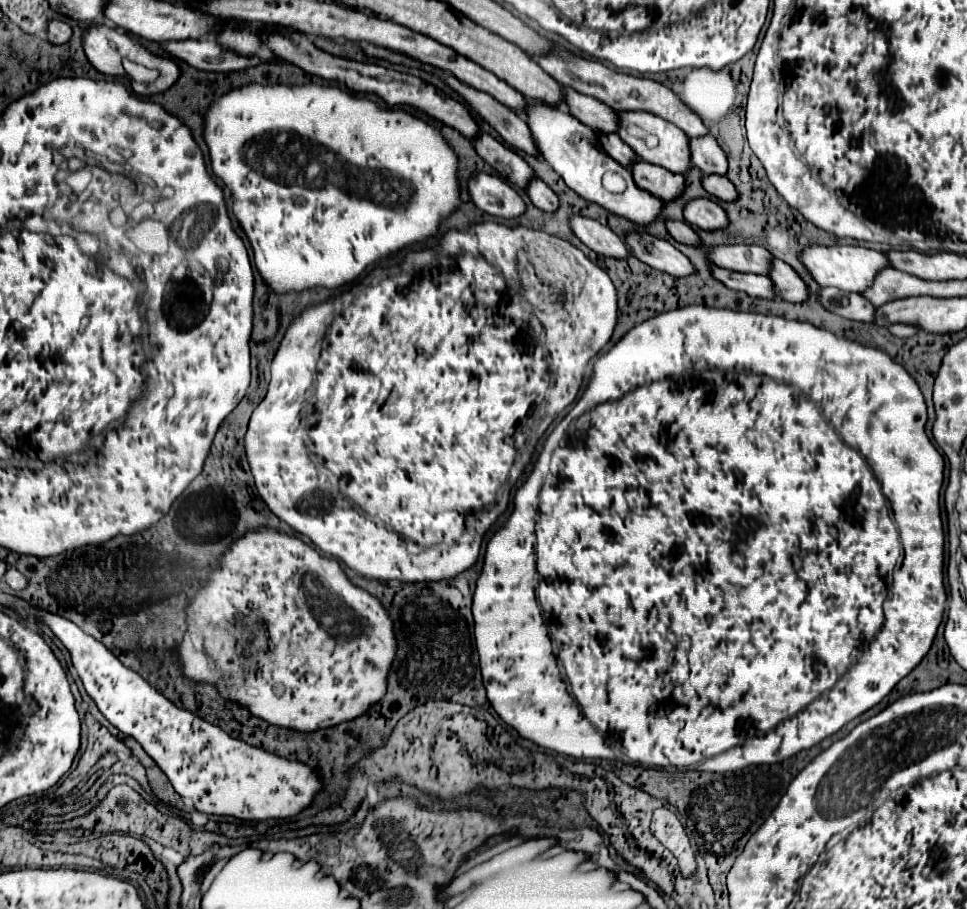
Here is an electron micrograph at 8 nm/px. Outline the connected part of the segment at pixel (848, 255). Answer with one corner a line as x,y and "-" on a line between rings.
807,246
805,250
801,250
799,254
799,262
809,270
811,278
819,284
819,286
835,286
847,292
863,292
871,282
873,276
889,266
887,258
883,252
871,250
871,248
863,248
863,246

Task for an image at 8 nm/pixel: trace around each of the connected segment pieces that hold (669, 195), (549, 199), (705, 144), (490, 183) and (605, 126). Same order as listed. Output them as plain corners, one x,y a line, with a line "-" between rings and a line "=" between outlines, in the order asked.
635,160
631,166
631,174
633,174
633,180
639,188
651,192
659,200
677,198
683,190
683,182
685,182
683,174
669,172
661,166
653,166
645,160
=
531,178
529,186
527,186
527,194
531,198
531,202
545,210
545,212
553,212
559,206
559,198
555,196
553,190
549,190
549,186
545,186
545,182
541,182
539,178
=
705,134
701,138
689,138
689,154
691,154
691,162
701,172
725,176
727,156
711,134
=
473,174
469,178
469,192
477,208
497,218
515,218
525,210
521,196
497,174
=
561,86
563,90
563,106
585,126
597,132
617,132
617,116
609,106
599,102
597,98
589,98
585,94
577,94
569,90
569,86

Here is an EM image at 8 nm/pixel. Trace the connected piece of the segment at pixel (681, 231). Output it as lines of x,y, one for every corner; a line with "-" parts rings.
667,218
667,220
665,220
665,226
667,226
667,232
669,232
677,242
683,242
683,244
699,244
697,234
695,234
695,232
691,230
691,226
687,226
685,222
677,222
677,220

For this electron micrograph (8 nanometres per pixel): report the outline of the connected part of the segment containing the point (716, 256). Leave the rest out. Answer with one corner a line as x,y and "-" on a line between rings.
723,244
713,246
707,252
707,260
719,268
735,270
735,272
753,272
767,274
771,254
763,246
747,246
747,244

